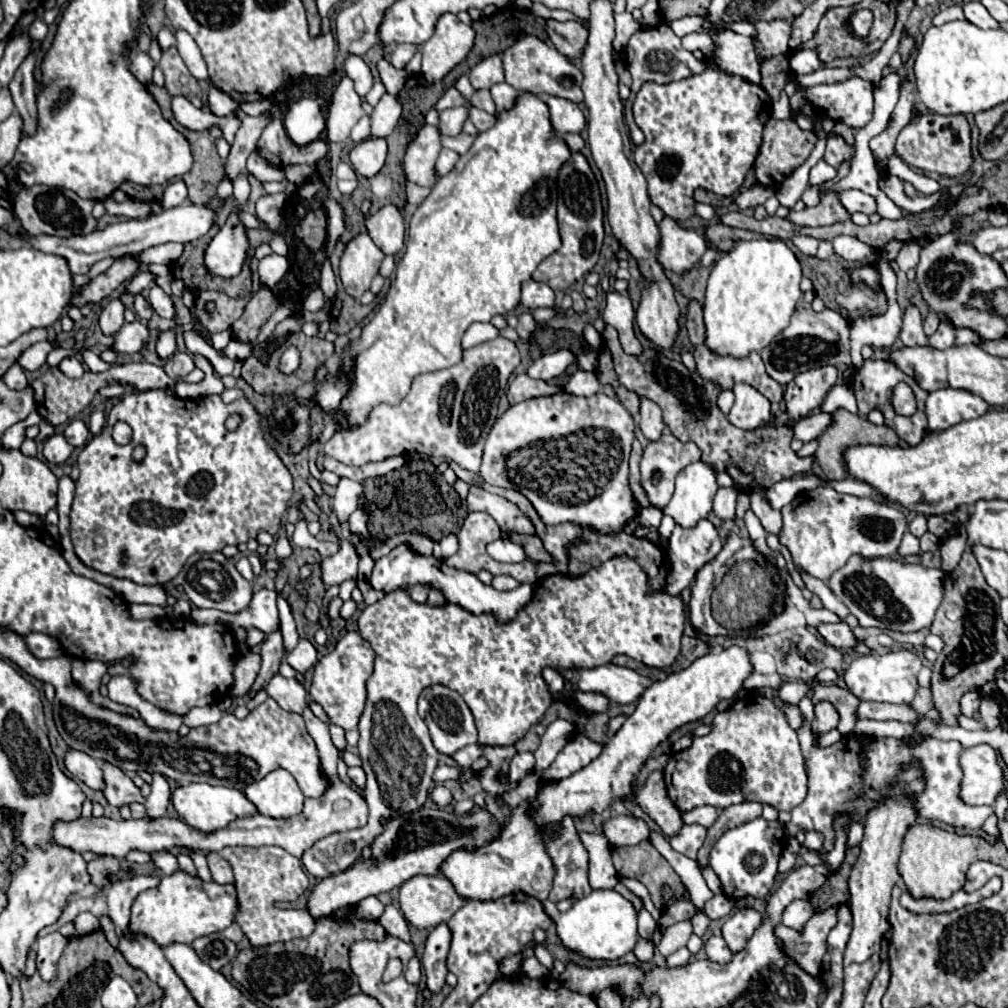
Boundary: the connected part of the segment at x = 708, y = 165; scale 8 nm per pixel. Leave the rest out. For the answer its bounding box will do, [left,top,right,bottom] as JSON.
[633,61,771,221]

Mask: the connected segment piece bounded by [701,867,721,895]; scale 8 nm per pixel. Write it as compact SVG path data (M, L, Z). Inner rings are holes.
M701 867L701 873L703 873L703 877L705 877L705 881L707 881L707 885L709 885L709 889L715 893L715 895L719 895L721 893L721 883L719 883L719 877L707 867Z

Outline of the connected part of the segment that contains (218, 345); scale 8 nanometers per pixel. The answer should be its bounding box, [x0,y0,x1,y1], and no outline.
[211,331,231,353]

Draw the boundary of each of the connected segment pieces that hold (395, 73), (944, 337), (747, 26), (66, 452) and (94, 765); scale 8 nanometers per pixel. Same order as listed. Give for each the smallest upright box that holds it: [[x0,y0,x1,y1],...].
[[377,59,407,95],[929,323,955,349],[731,21,757,37],[43,435,73,463],[65,749,103,789]]

